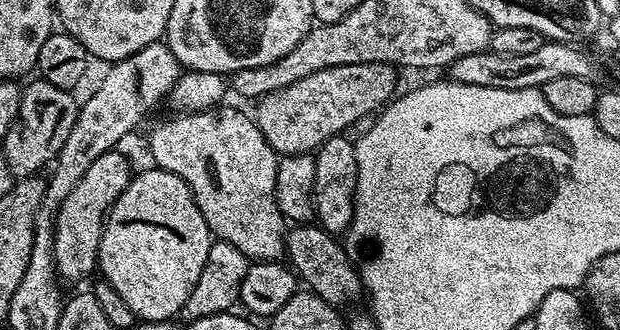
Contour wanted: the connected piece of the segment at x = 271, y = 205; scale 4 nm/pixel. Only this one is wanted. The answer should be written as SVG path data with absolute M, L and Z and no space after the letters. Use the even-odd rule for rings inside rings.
M229 104L197 114L177 113L152 130L148 146L157 167L178 176L188 187L213 235L219 241L234 244L252 262L274 262L285 257L286 219L276 199L276 151L266 144L262 132L251 117Z

